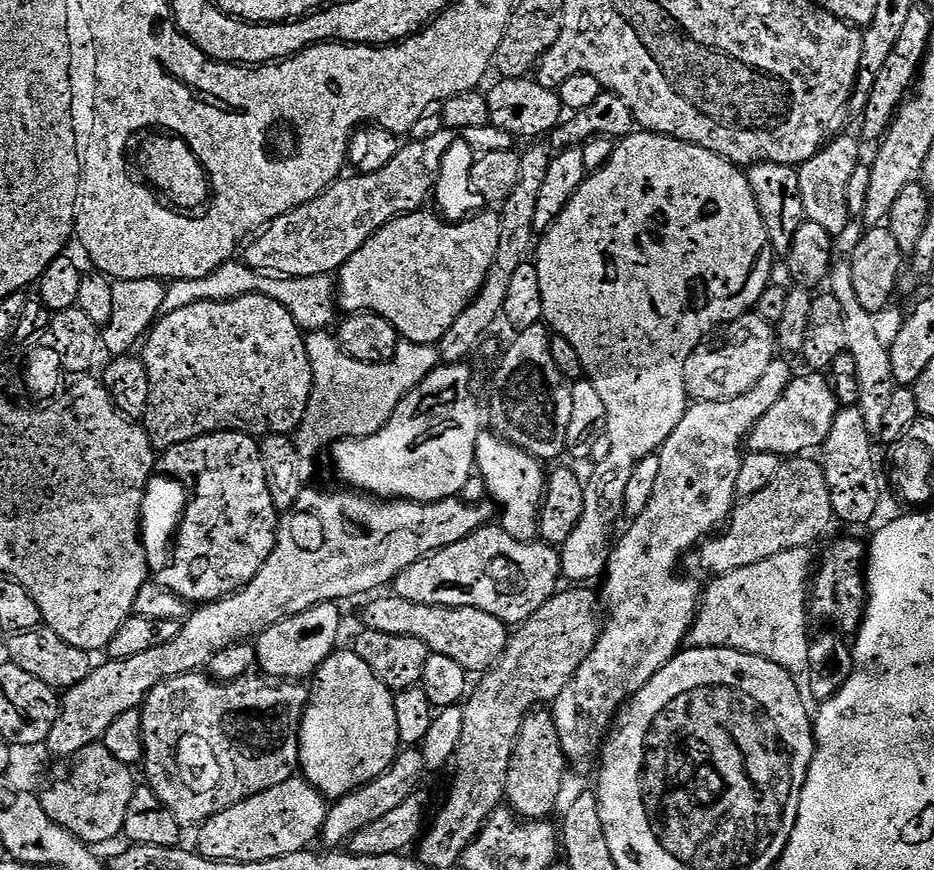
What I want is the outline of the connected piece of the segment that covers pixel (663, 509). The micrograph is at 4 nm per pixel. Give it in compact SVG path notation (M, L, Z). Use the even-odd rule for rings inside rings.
M727 400L696 402L689 407L682 422L678 422L674 434L666 438L658 453L660 469L658 482L654 482L650 506L637 520L627 525L628 533L617 542L616 548L614 544L611 549L606 575L602 580L602 604L603 607L604 604L608 607L608 621L605 624L603 621L594 650L588 655L586 662L578 666L576 677L561 690L550 708L558 738L562 742L564 758L569 765L588 764L601 755L605 737L624 705L685 647L689 639L702 603L702 588L684 576L672 575L675 574L680 559L692 547L693 551L701 541L711 537L731 517L733 507L737 503L736 483L742 459L742 445L751 435L754 423L752 416L748 416L748 420L736 420L736 408L732 406L733 400Z

